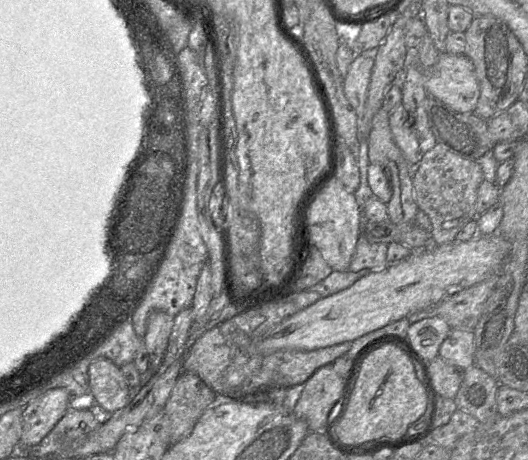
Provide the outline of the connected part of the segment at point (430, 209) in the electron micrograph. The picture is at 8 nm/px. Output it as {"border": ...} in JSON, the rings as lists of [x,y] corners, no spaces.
{"border":[[[443,144],[425,148],[418,165],[413,171],[413,188],[418,208],[425,212],[431,221],[431,234],[436,245],[454,242],[461,228],[468,221],[477,217],[475,209],[477,190],[483,180],[481,166],[476,160],[461,157],[448,150]]]}

